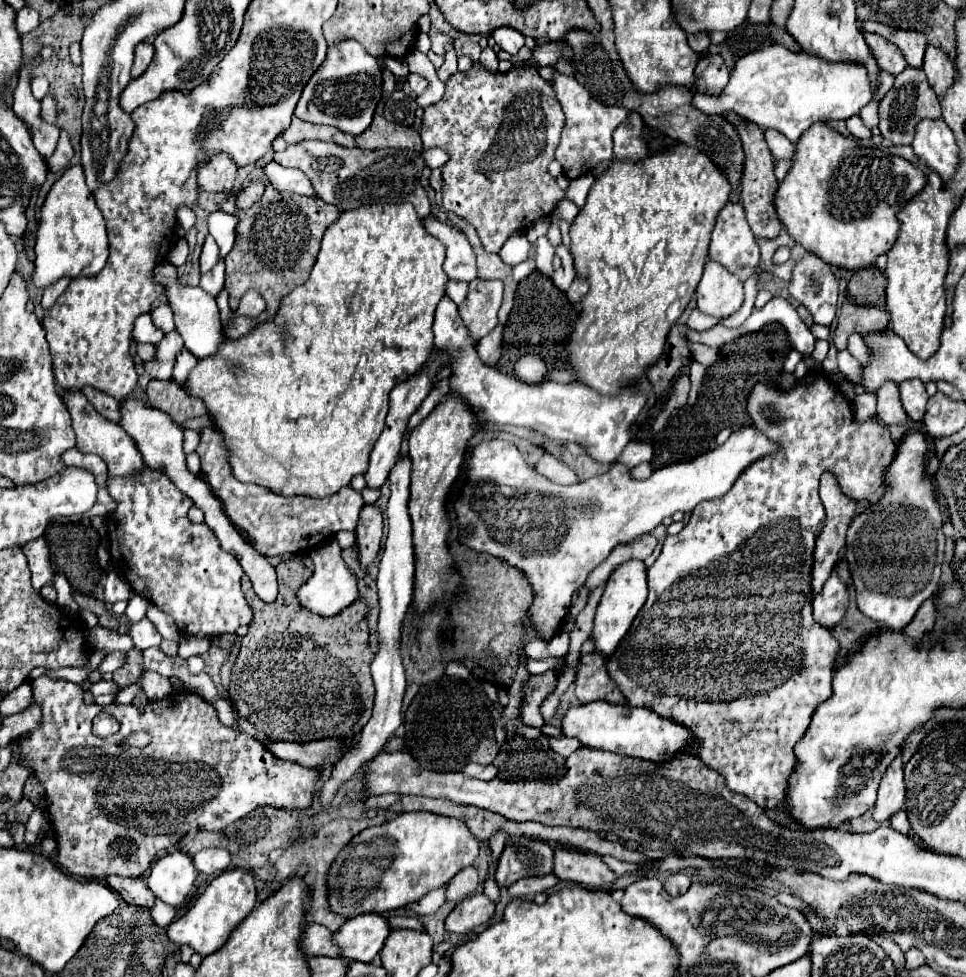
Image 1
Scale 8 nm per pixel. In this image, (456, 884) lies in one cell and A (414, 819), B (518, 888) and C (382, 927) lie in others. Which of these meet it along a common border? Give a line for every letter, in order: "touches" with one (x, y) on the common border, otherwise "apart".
A: touches (453, 876)
B: apart
C: apart

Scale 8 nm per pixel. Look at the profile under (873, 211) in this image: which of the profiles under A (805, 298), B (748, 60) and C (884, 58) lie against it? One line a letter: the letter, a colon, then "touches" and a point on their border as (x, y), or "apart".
A: touches (820, 258)
B: touches (808, 128)
C: apart

